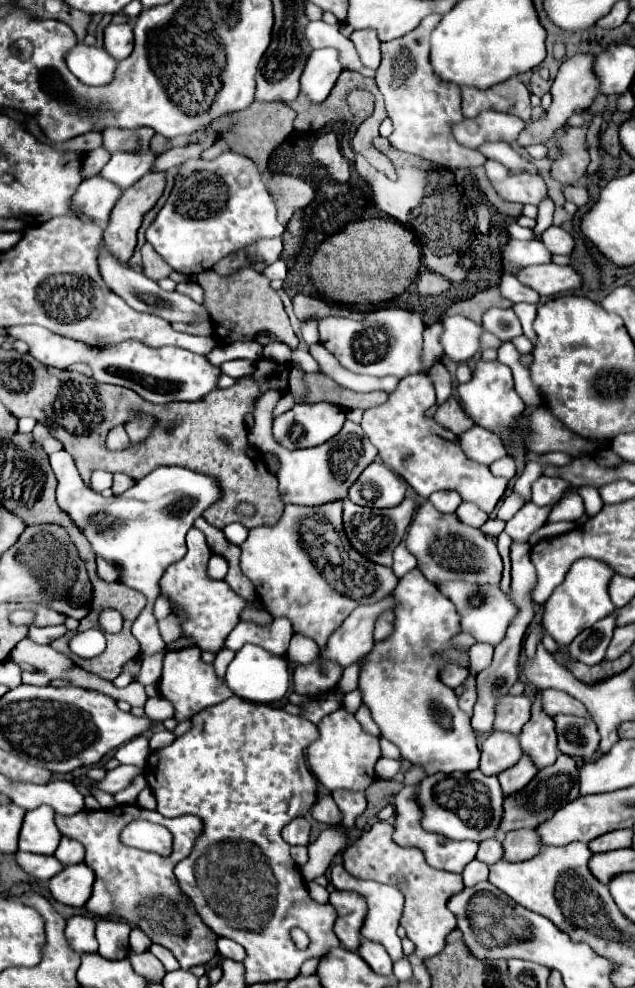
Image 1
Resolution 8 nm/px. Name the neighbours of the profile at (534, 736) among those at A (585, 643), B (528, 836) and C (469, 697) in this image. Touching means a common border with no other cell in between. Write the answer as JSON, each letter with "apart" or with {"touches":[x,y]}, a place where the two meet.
{"A":"apart","B":"apart","C":"apart"}

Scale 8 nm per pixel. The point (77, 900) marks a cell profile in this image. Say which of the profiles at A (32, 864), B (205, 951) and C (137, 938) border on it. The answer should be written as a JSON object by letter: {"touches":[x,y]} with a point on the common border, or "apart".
{"A":{"touches":[56,874]},"B":{"touches":[92,882]},"C":"apart"}

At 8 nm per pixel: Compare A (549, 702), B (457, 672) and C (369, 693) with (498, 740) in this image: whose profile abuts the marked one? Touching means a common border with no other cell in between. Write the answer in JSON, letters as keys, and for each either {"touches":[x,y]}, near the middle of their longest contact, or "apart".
{"A":"apart","B":"apart","C":{"touches":[479,759]}}

